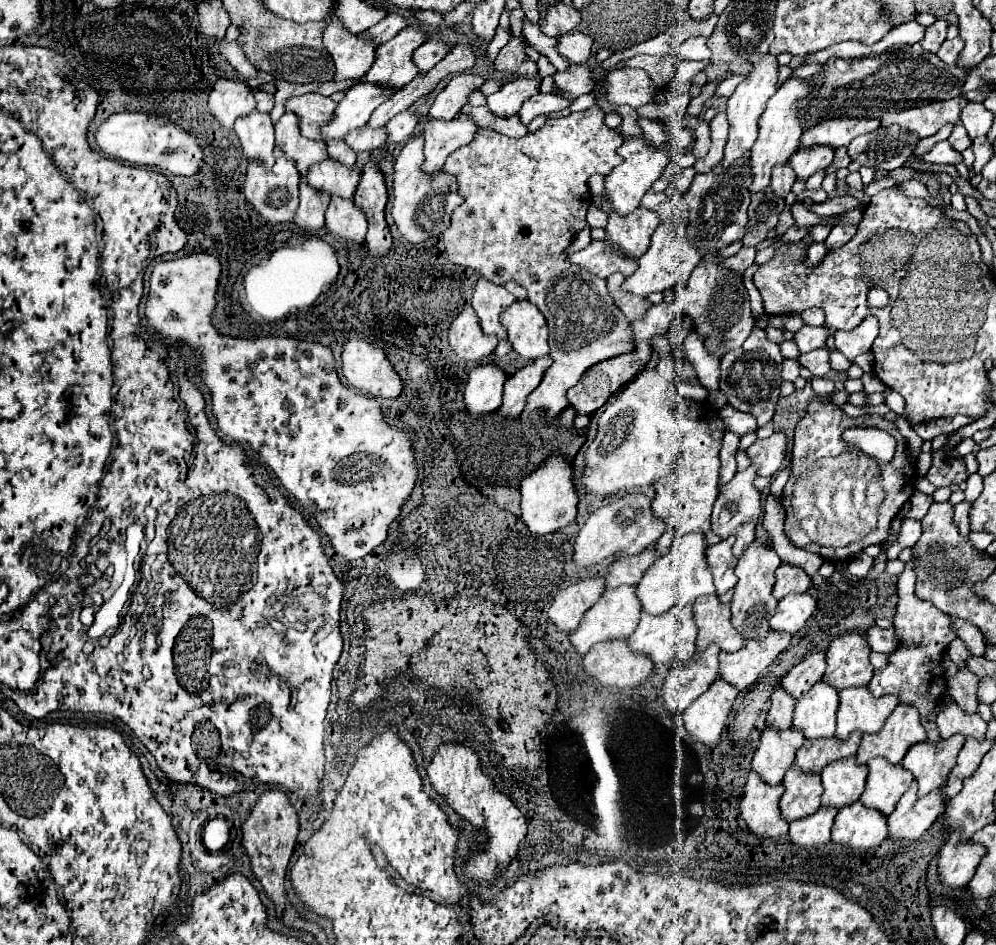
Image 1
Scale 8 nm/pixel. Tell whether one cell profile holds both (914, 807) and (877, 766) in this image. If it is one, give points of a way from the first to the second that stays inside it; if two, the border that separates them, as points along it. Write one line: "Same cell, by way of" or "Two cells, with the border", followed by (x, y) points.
Two cells, with the border (888, 817), (894, 812), (894, 809), (897, 807), (897, 804), (901, 799), (901, 796), (905, 794), (905, 792), (911, 787), (911, 784), (914, 781)

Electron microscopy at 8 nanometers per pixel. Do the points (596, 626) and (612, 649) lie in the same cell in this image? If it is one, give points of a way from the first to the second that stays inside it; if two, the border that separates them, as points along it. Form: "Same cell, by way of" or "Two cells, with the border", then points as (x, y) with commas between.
Two cells, with the border (583, 657), (587, 652), (589, 652), (589, 650), (595, 644), (601, 643), (602, 641), (622, 638), (628, 639)

